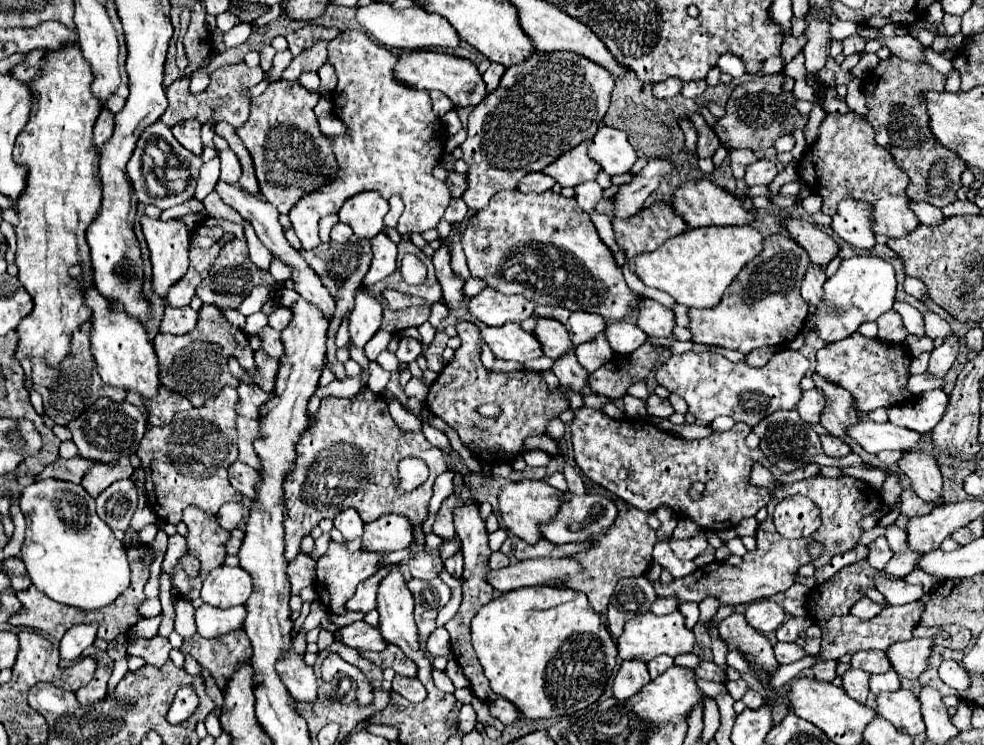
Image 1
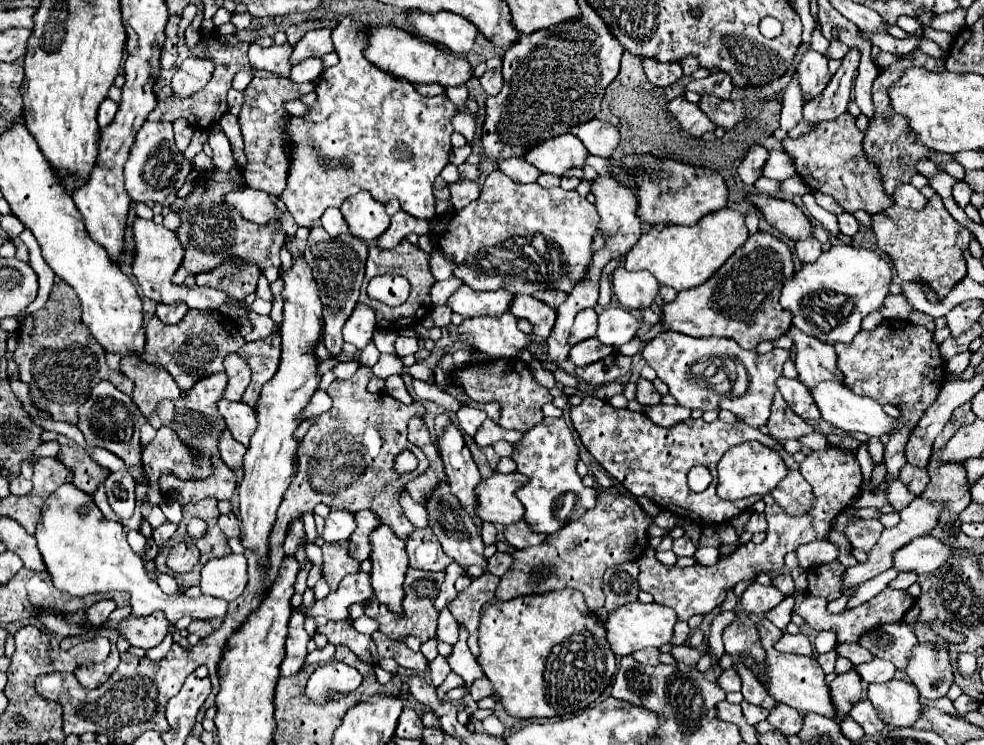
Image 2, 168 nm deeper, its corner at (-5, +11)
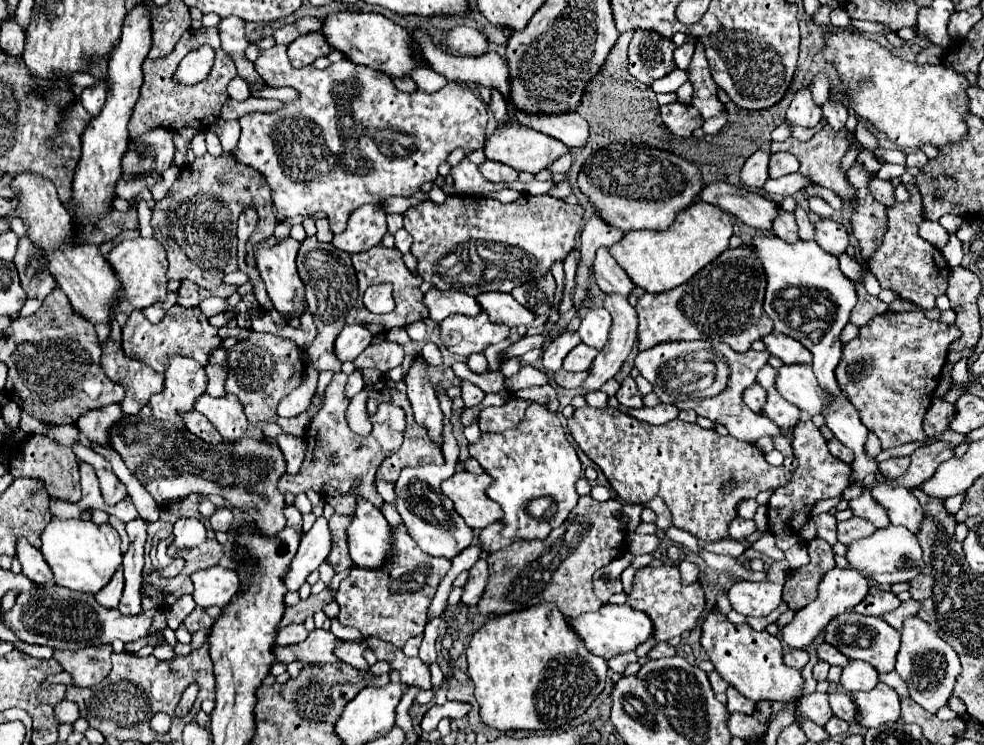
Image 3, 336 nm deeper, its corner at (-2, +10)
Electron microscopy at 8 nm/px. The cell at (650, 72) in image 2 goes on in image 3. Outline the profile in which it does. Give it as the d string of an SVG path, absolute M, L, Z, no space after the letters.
M638 29L628 49L628 69L632 77L650 87L656 79L662 79L664 75L674 71L674 49L676 45L672 41L664 41L664 37L660 37L658 33L644 33Z

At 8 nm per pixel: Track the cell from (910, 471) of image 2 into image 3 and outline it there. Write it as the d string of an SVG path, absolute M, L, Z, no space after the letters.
M894 457L894 459L886 459L880 463L880 471L884 473L884 477L888 479L898 479L902 475L906 475L910 465L910 457Z

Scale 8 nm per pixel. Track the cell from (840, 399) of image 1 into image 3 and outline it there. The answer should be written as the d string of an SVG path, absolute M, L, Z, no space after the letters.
M772 331L768 337L762 339L768 347L768 351L782 359L786 365L792 365L792 363L804 363L804 365L812 365L812 353L808 353L808 349L804 349L804 345L800 345L796 339L788 337L788 335L782 335L782 333L776 333Z

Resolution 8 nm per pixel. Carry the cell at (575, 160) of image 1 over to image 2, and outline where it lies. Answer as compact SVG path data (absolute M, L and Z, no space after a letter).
M563 134L555 136L555 140L545 140L545 144L529 148L525 160L541 172L561 176L569 168L583 168L585 156L587 148L583 148L575 136Z

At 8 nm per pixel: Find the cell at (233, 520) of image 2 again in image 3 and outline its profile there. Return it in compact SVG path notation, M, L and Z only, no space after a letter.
M218 509L212 517L210 517L212 529L214 531L232 531L234 529L234 515L230 509Z

